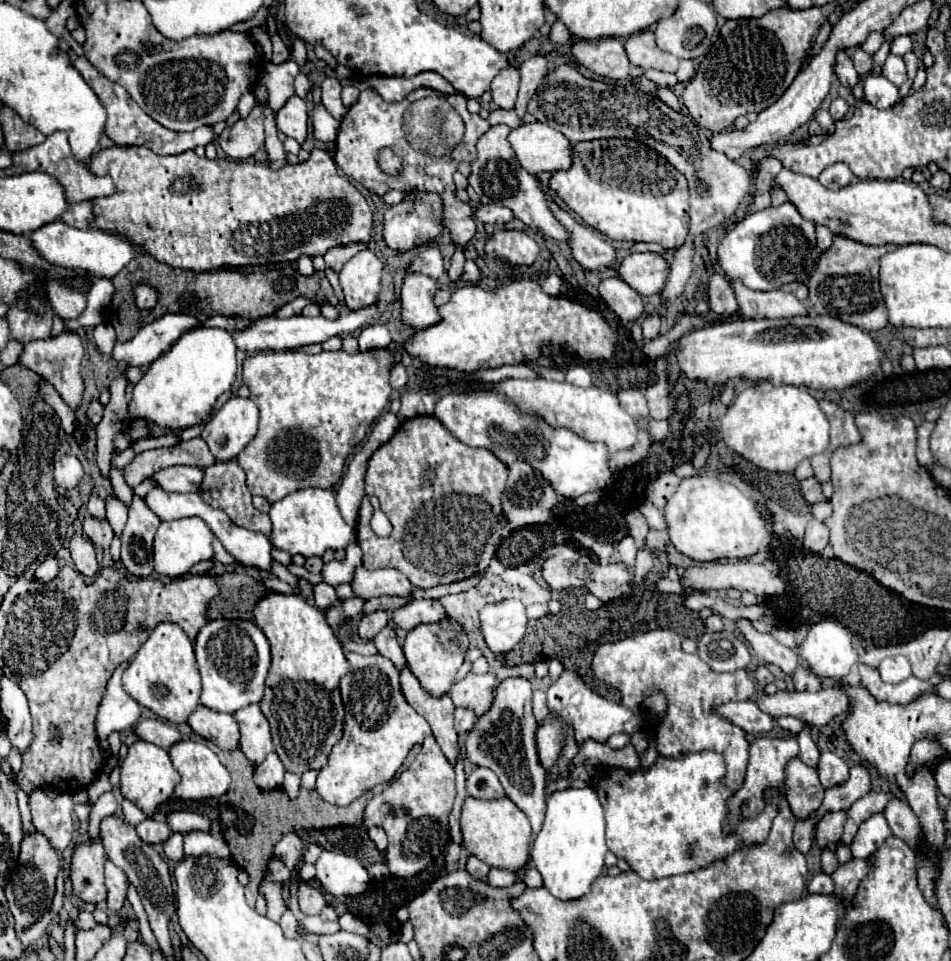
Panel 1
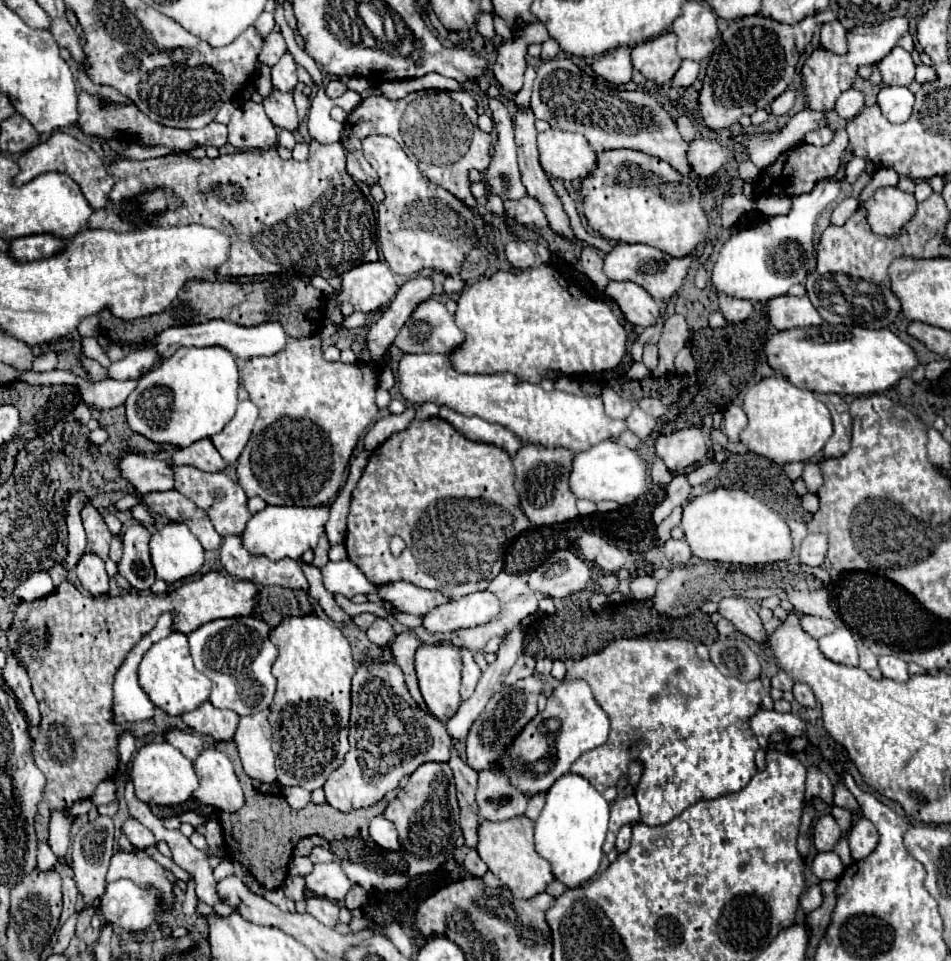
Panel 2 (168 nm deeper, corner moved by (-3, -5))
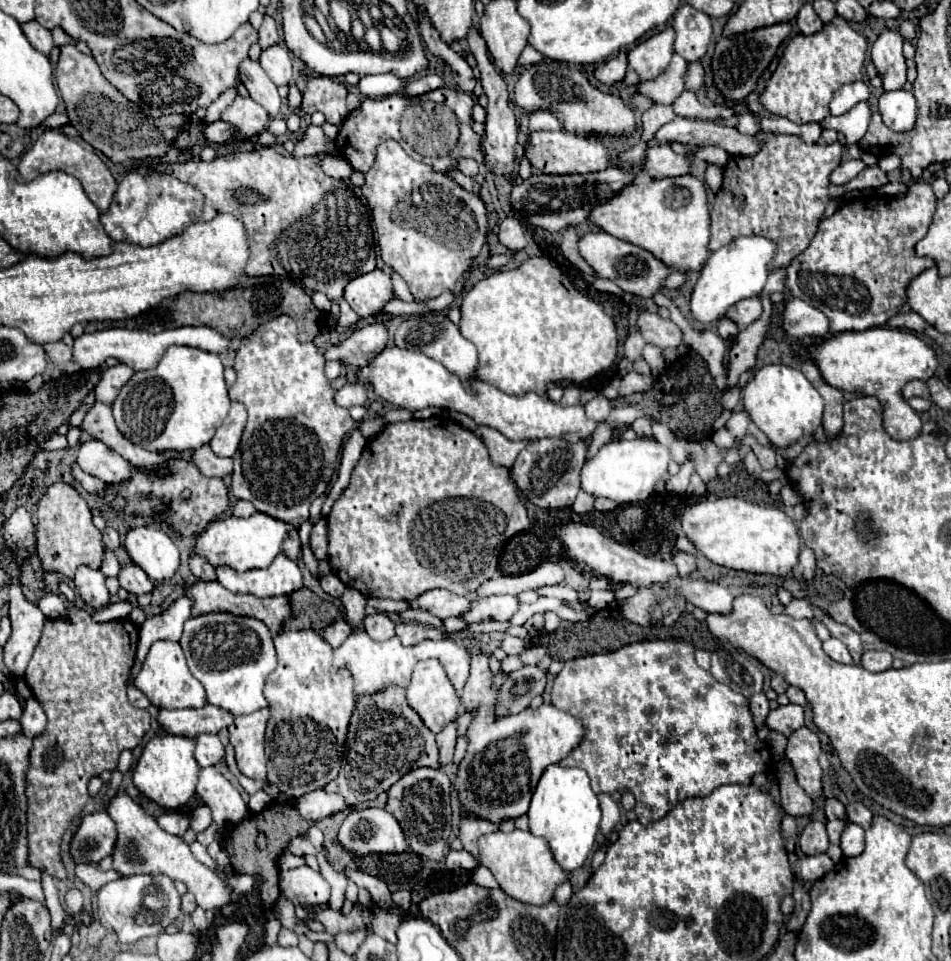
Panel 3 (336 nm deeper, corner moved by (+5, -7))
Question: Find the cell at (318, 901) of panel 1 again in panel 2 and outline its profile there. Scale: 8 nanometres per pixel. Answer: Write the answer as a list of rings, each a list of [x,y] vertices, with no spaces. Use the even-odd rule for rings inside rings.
[[[310,896],[306,900],[306,912],[310,916],[314,916],[316,920],[320,920],[322,924],[334,928],[336,924],[340,924],[338,918],[338,904],[328,900],[328,898],[320,898],[320,896]]]

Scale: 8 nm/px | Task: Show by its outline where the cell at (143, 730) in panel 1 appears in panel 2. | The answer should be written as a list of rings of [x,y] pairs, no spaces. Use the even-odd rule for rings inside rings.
[[[172,730],[166,734],[166,740],[172,746],[176,746],[190,760],[196,760],[200,756],[200,752],[204,750],[204,740],[200,734],[188,734],[182,730]]]

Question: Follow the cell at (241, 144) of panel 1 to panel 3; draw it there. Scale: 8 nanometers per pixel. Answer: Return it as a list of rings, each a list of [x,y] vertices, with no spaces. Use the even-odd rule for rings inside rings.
[[[238,96],[224,112],[222,122],[232,126],[232,140],[246,140],[256,138],[260,132],[264,132],[270,124],[270,116],[262,106],[258,106],[252,98]]]

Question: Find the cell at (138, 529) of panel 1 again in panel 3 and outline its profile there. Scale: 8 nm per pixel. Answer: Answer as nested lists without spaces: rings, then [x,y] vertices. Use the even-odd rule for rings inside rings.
[[[138,564],[122,566],[120,574],[118,574],[118,580],[120,580],[122,588],[126,588],[128,592],[134,592],[138,596],[146,594],[146,592],[152,592],[152,588],[154,588],[150,578],[146,576],[146,572]]]

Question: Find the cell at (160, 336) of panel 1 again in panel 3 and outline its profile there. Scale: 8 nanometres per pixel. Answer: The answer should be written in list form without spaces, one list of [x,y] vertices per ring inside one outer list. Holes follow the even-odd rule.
[[[116,364],[112,368],[108,368],[102,374],[102,380],[98,382],[98,386],[94,388],[94,398],[98,402],[106,402],[112,404],[114,398],[118,396],[118,392],[122,390],[122,386],[134,376],[134,370],[128,364]]]

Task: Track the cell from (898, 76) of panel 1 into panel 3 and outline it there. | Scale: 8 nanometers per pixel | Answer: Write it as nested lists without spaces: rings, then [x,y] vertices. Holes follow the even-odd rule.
[[[882,32],[872,44],[870,56],[884,82],[884,90],[900,90],[906,84],[906,60],[902,56],[902,36],[898,32]]]

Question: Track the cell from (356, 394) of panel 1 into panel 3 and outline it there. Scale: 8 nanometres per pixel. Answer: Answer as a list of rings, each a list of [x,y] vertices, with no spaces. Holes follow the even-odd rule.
[[[278,316],[278,318],[272,318],[270,322],[262,324],[252,336],[248,338],[242,338],[242,344],[236,352],[236,360],[234,360],[234,370],[236,370],[236,384],[230,388],[230,398],[232,400],[240,400],[246,408],[248,408],[248,424],[244,428],[244,436],[242,436],[242,442],[240,442],[240,448],[234,456],[234,472],[232,472],[232,484],[230,484],[230,492],[238,498],[238,500],[250,500],[258,512],[264,512],[264,514],[270,514],[274,518],[282,518],[284,522],[290,522],[292,526],[300,526],[302,522],[308,520],[308,510],[310,510],[310,504],[314,498],[322,496],[326,490],[328,490],[328,484],[330,484],[330,478],[332,478],[332,466],[336,464],[338,460],[338,452],[340,452],[340,446],[344,442],[344,436],[350,432],[350,428],[354,428],[354,420],[348,412],[348,408],[342,408],[334,402],[334,396],[336,396],[336,388],[332,386],[332,382],[324,376],[324,356],[320,352],[318,346],[314,346],[314,342],[306,342],[302,344],[298,340],[298,330],[296,330],[296,322],[290,318],[290,316]]]

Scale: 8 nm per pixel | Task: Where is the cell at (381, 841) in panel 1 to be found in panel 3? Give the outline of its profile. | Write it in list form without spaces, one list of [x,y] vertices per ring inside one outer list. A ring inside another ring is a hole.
[[[380,808],[350,812],[344,824],[340,826],[338,842],[346,846],[352,856],[406,850],[406,840],[396,818]]]

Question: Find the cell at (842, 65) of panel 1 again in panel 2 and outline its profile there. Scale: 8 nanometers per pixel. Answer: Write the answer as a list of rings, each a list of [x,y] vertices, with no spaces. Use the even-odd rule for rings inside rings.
[[[838,20],[822,24],[820,42],[824,48],[828,48],[832,52],[844,54],[846,52],[846,28]]]

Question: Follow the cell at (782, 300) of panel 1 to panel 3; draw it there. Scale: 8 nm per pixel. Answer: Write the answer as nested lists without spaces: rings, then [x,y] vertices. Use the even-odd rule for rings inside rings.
[[[790,298],[784,302],[784,312],[782,312],[782,326],[784,332],[796,340],[804,336],[826,336],[828,332],[828,322],[826,316],[820,310],[814,310],[810,304],[798,298]]]

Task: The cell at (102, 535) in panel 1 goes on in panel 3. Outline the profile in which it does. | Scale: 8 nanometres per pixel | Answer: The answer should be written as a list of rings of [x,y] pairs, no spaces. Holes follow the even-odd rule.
[[[56,482],[38,504],[38,556],[46,570],[72,578],[80,564],[100,568],[104,554],[102,534],[92,524],[92,512],[78,490],[68,482]]]

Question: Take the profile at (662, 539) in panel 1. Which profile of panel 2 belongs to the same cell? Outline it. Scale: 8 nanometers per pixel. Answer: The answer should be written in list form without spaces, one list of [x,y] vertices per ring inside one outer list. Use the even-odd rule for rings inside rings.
[[[670,538],[664,544],[664,554],[674,566],[686,564],[692,558],[692,552],[690,552],[690,546],[686,544],[686,540],[674,540],[674,538]]]

